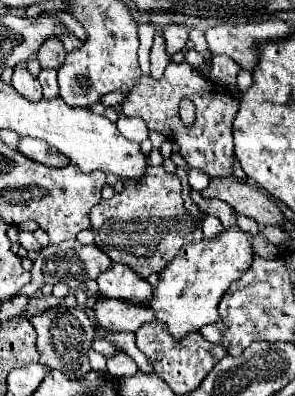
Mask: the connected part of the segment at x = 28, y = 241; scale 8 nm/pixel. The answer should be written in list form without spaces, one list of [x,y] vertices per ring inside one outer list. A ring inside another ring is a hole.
[[[17,228],[17,232],[19,232],[19,242],[21,242],[21,246],[23,246],[25,250],[41,250],[41,246],[39,246],[39,242],[35,240],[33,232],[21,230],[21,228]]]

